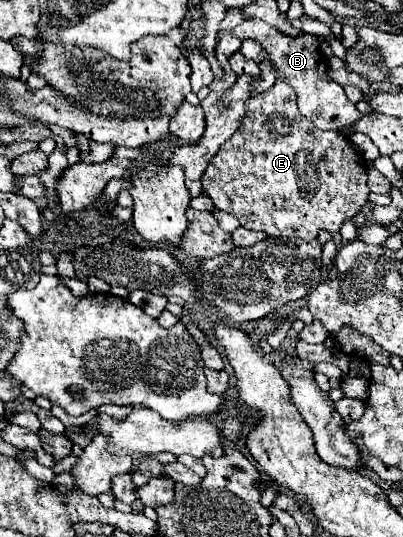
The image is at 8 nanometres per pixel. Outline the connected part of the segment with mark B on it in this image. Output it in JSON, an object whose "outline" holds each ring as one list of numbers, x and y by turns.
{"outline":[[246,20,240,26,234,28,234,36,240,40,254,40,258,42,266,54,268,60,274,64,276,68,276,76,282,78,284,82,288,82,298,96,298,110,302,112,302,116,306,116,310,122,314,122,316,128,320,130,342,130,346,126,352,126,354,122,358,122,362,118,362,114,356,110,356,106,348,100,344,88,340,84,336,84,328,74,328,66,326,66,326,56,320,52,318,48,318,36,314,34,304,34,298,38,290,38,286,34,282,34,280,30,272,28,270,24,262,22,262,20]]}

